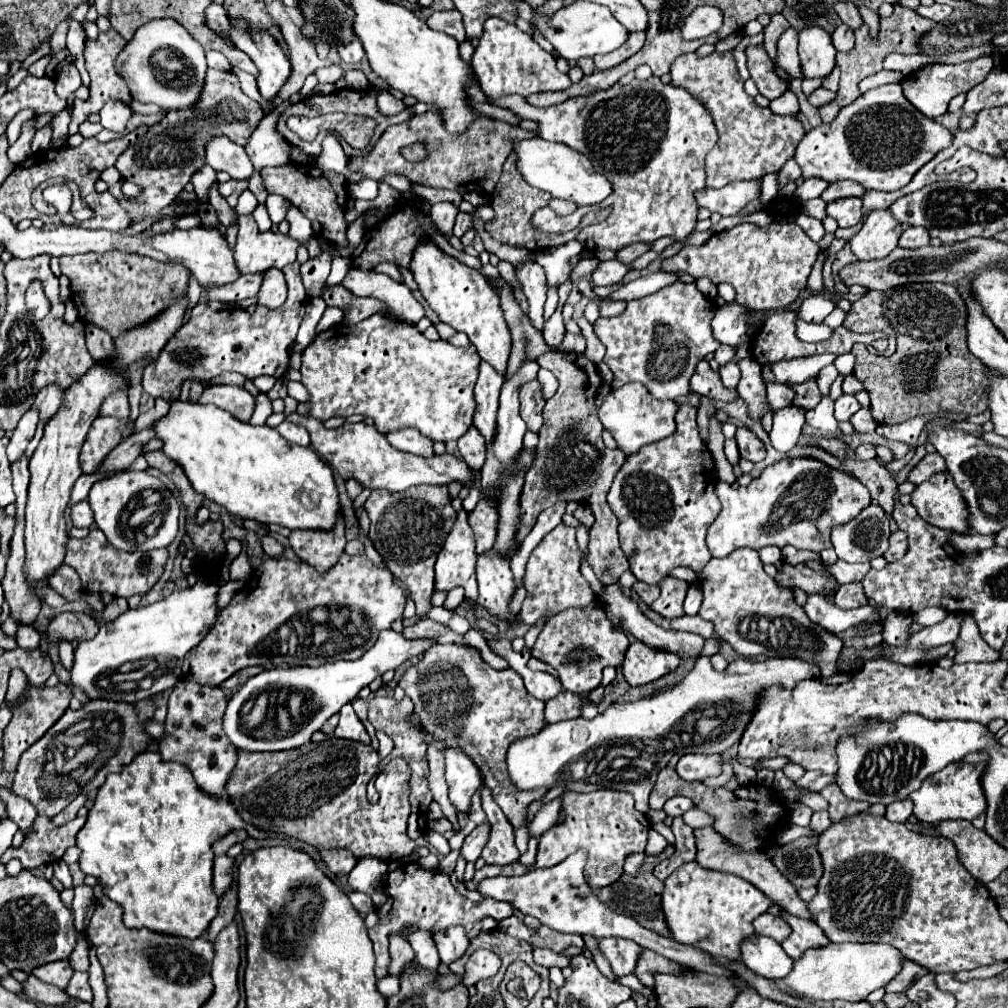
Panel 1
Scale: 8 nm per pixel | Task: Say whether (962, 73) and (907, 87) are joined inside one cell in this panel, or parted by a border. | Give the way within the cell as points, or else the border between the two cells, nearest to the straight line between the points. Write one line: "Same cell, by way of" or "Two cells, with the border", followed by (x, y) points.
Same cell, by way of (935, 73), (922, 85)

